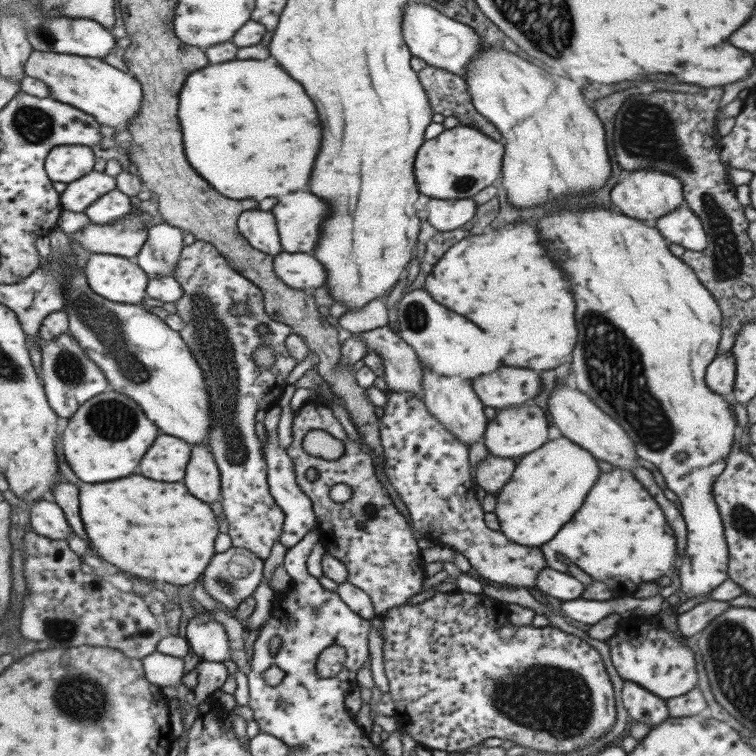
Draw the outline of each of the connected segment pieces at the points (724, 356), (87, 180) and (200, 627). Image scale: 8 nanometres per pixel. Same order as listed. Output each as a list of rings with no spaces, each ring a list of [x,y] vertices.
[[[732,350],[716,355],[706,370],[706,385],[720,395],[731,397],[735,383],[735,372],[736,357],[732,355]]]
[[[90,171],[86,176],[67,184],[59,195],[60,206],[75,213],[84,213],[86,208],[104,194],[116,190],[116,178],[104,171]]]
[[[200,612],[188,622],[186,640],[201,660],[224,662],[232,660],[232,650],[224,624],[211,612]]]

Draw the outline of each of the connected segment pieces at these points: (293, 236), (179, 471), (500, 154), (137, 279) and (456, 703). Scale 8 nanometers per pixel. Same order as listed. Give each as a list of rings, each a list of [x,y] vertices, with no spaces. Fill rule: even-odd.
[[[294,192],[288,200],[278,202],[271,209],[275,218],[282,250],[312,255],[322,222],[330,216],[330,206],[312,192]]]
[[[158,435],[140,462],[140,474],[160,482],[182,482],[192,447],[181,438]]]
[[[459,124],[444,129],[436,138],[426,139],[416,153],[414,174],[419,192],[431,198],[473,198],[502,176],[505,145],[476,127]]]
[[[92,253],[86,262],[85,277],[93,292],[105,300],[141,305],[147,298],[149,277],[135,260]]]
[[[465,591],[451,592],[451,593],[441,593],[438,592],[434,594],[429,599],[424,600],[419,604],[402,604],[402,606],[398,606],[398,608],[392,608],[392,610],[388,610],[386,614],[381,615],[383,622],[383,631],[382,631],[382,644],[383,644],[383,652],[382,652],[382,661],[384,661],[384,674],[388,679],[389,684],[389,692],[392,693],[392,698],[396,701],[396,710],[395,710],[395,718],[397,719],[397,724],[399,729],[404,732],[408,732],[415,741],[418,742],[419,748],[421,751],[429,752],[431,750],[441,750],[446,751],[447,753],[456,752],[456,751],[466,751],[471,746],[476,746],[478,744],[482,744],[486,738],[502,738],[506,744],[508,742],[514,742],[514,745],[523,746],[525,748],[534,749],[544,754],[574,754],[574,751],[578,751],[584,749],[584,746],[590,746],[590,744],[594,744],[598,738],[604,736],[608,730],[612,730],[612,726],[614,726],[616,722],[616,699],[614,699],[614,688],[612,687],[612,682],[608,677],[608,673],[606,672],[606,668],[604,667],[604,662],[601,654],[591,645],[588,644],[584,639],[574,636],[572,634],[568,634],[558,627],[551,626],[550,624],[544,628],[534,628],[534,626],[514,626],[512,622],[510,622],[510,610],[508,604],[505,602],[498,602],[495,599],[490,598],[485,594],[472,594]]]

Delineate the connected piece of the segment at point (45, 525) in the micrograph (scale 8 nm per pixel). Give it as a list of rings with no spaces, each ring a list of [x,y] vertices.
[[[44,499],[32,502],[29,522],[36,534],[52,538],[52,541],[68,542],[68,536],[73,532],[60,505]]]

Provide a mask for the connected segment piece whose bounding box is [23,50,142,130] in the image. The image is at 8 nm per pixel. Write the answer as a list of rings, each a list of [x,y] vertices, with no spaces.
[[[33,50],[24,64],[24,74],[42,80],[49,90],[50,96],[62,103],[68,103],[90,116],[94,116],[101,126],[112,126],[119,130],[126,129],[132,124],[132,120],[140,114],[142,106],[142,85],[130,73],[121,72],[113,68],[100,58],[86,58],[86,56],[74,56],[74,54],[58,54]]]

